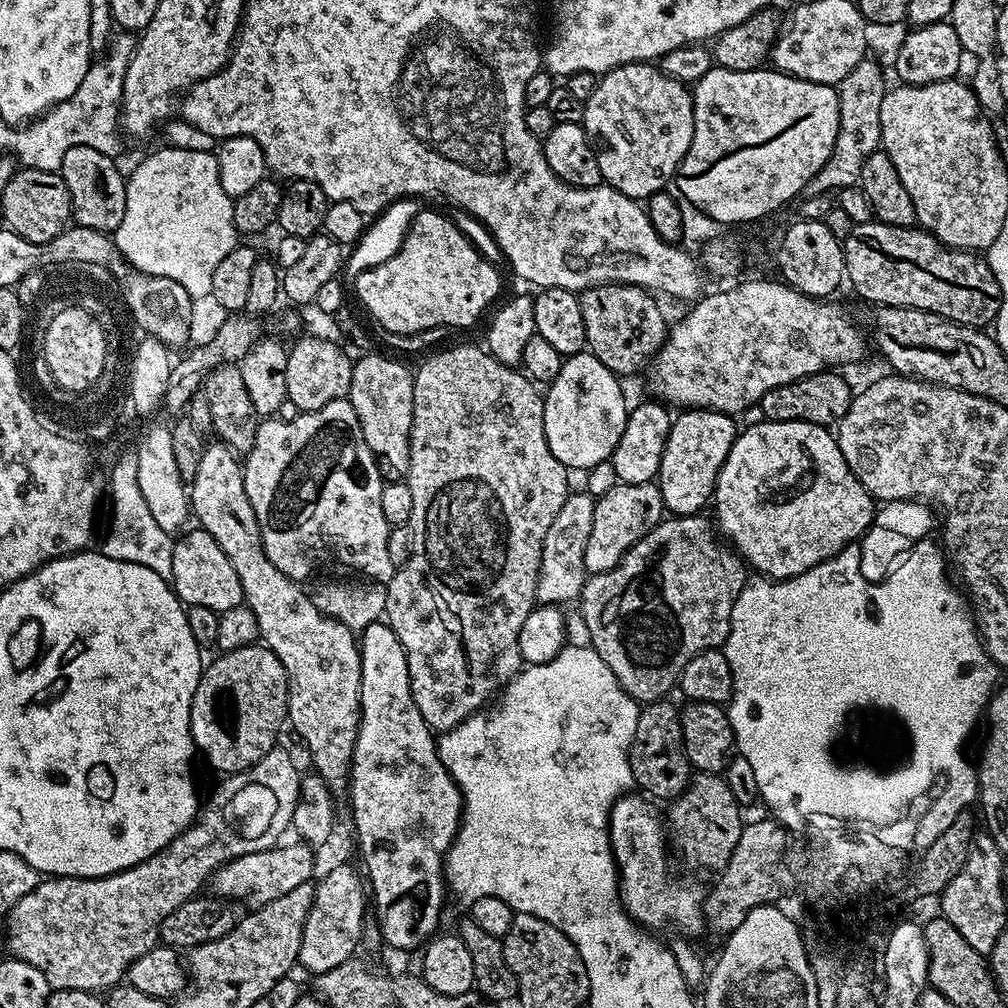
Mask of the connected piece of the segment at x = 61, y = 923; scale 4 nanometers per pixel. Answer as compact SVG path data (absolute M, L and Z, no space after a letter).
M275 746L256 765L250 766L243 772L234 772L223 777L221 784L212 792L212 797L208 800L208 805L203 805L202 815L195 822L189 824L185 832L180 833L178 838L174 838L158 854L148 856L142 863L136 864L132 868L127 868L125 872L115 872L112 876L95 876L94 878L78 878L77 876L53 876L51 878L41 879L30 894L18 898L18 902L8 912L6 927L8 927L8 948L15 959L22 962L30 962L30 966L38 966L42 974L46 974L46 982L55 990L58 988L73 988L74 990L86 990L87 992L103 993L103 988L112 990L125 979L128 967L142 954L146 954L151 948L157 947L160 938L160 927L178 906L182 906L187 900L193 899L201 891L200 888L211 881L212 876L222 867L223 864L229 864L234 858L242 858L246 854L261 852L267 848L275 848L285 839L284 831L292 828L292 819L294 818L294 806L300 800L300 778L301 769L296 769L296 764L283 752L280 746Z

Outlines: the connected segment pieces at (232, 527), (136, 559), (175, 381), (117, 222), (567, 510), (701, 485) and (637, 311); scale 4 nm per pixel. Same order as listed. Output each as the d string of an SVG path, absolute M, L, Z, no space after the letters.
M212 442L205 447L202 462L198 462L198 470L190 482L190 512L194 520L196 518L195 523L206 534L210 534L210 538L222 546L222 554L230 558L230 566L234 566L234 571L242 582L244 603L250 610L254 610L254 618L258 618L260 640L277 655L285 667L289 686L287 723L291 731L300 735L303 747L308 747L308 752L312 755L311 767L323 778L332 795L343 797L350 783L352 755L360 725L362 662L357 633L318 610L310 602L305 589L297 581L282 574L282 570L278 570L270 558L266 558L258 518L254 514L254 506L250 506L250 498L246 498L241 461L237 453L231 452L225 444Z
M129 450L117 458L108 480L106 476L106 492L112 495L112 525L104 540L103 555L110 560L130 562L139 568L154 570L156 576L171 577L174 540L169 532L158 526L157 519L146 506L141 487L138 486L138 458L135 451Z
M229 314L219 327L218 334L210 339L210 342L189 347L189 352L180 361L176 360L171 365L162 403L163 411L183 413L188 407L191 395L202 388L204 377L224 364L239 365L241 358L256 345L257 340L261 339L260 324L261 321L254 316Z
M75 146L63 155L59 169L60 176L66 182L66 190L70 190L70 202L72 203L72 220L79 227L98 230L99 232L115 233L118 226L122 226L122 214L126 214L126 183L125 173L120 173L117 161L111 156L99 153L91 146Z
M584 490L569 493L566 502L562 504L562 509L546 532L536 587L539 605L564 606L566 602L575 603L579 599L588 577L585 570L585 550L594 526L595 501L595 497Z
M690 408L679 415L673 419L672 429L666 438L666 450L662 450L662 466L658 477L664 507L676 518L694 516L703 513L707 504L709 507L718 474L738 435L738 427L732 421L735 419L729 413Z
M600 284L596 288L585 288L583 292L579 293L580 305L582 306L582 322L586 322L586 348L587 351L592 352L598 361L602 362L603 366L613 372L613 374L619 378L625 378L625 376L632 376L635 372L640 372L649 367L655 361L656 355L662 350L664 341L668 339L668 329L670 324L666 319L665 309L662 304L659 304L657 297L653 295L647 288L640 288L637 284Z

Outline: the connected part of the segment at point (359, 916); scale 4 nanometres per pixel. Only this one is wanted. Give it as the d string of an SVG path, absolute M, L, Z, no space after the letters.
M340 864L337 868L330 869L316 884L312 909L302 930L298 961L299 967L304 967L306 971L312 972L311 974L319 974L326 970L334 970L334 966L342 966L342 962L357 955L356 947L361 947L366 919L364 913L366 884L361 873L357 872L348 864Z

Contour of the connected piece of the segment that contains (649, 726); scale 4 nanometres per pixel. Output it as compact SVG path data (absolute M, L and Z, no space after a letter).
M668 698L654 700L641 707L628 755L635 787L649 797L657 796L658 799L664 800L663 802L671 802L682 795L694 775L692 763L686 758L680 708L672 705L670 701Z

